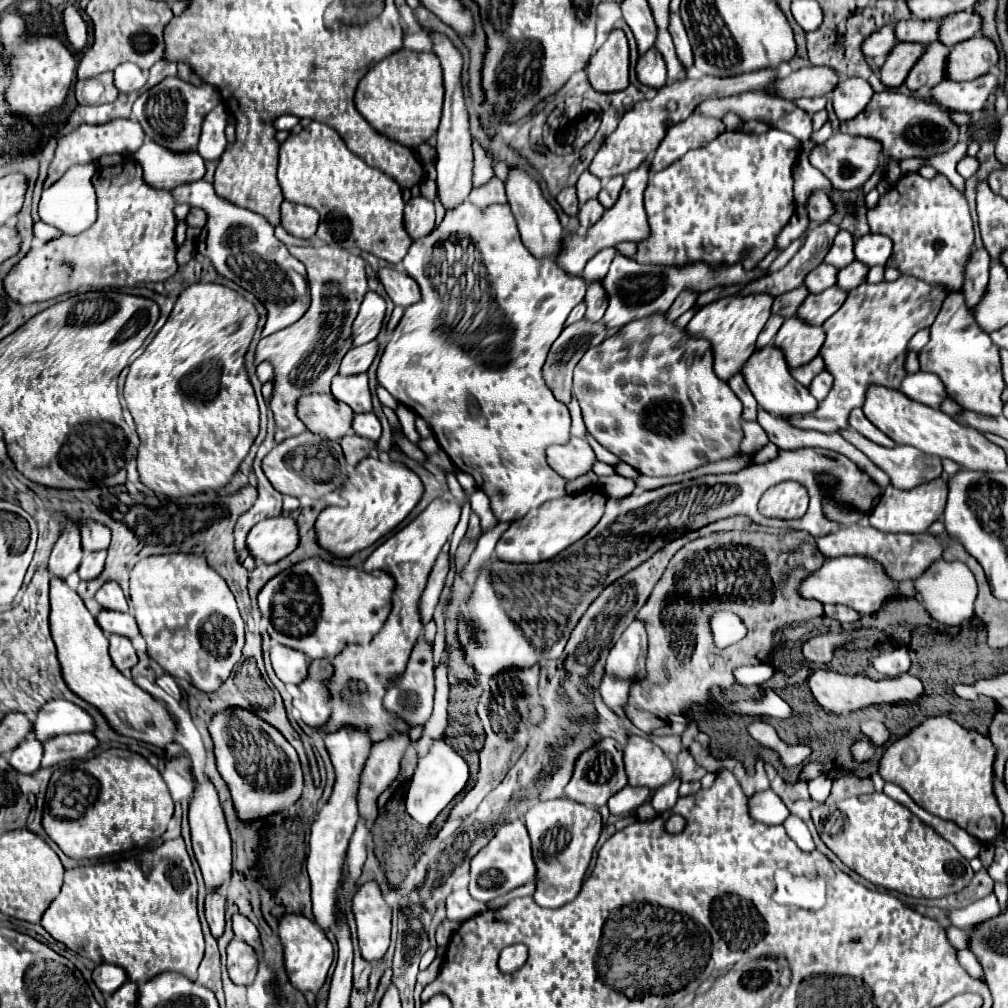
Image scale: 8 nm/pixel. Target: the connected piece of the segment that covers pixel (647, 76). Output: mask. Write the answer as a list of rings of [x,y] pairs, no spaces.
[[[657,48],[647,50],[635,66],[637,72],[637,80],[645,86],[651,88],[661,88],[667,80],[667,68],[665,68],[665,60],[661,58],[661,52]]]

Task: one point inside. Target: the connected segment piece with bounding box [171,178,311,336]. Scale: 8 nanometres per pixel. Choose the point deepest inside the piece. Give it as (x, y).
(241, 244)

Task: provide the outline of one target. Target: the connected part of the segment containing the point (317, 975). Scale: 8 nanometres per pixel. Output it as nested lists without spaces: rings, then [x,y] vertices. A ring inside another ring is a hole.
[[[285,914],[285,918],[279,924],[279,932],[285,944],[285,968],[291,984],[301,992],[319,992],[319,988],[325,984],[329,966],[333,962],[333,946],[329,938],[313,920],[301,914]]]

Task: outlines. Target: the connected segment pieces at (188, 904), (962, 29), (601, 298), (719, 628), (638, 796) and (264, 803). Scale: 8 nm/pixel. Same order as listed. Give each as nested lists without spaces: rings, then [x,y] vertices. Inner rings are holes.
[[[183,838],[163,842],[153,850],[119,862],[97,862],[65,870],[63,888],[43,914],[41,926],[79,956],[85,956],[95,964],[109,962],[121,966],[129,980],[137,984],[169,970],[195,980],[199,962],[203,960],[205,942],[197,916],[197,880]]]
[[[957,12],[953,16],[941,18],[939,42],[945,46],[955,46],[967,38],[973,38],[981,30],[981,18],[975,12]]]
[[[591,284],[587,288],[587,294],[585,294],[585,304],[587,304],[587,312],[583,316],[583,320],[589,320],[589,322],[599,322],[607,310],[607,296],[601,288],[601,284]]]
[[[717,612],[711,618],[711,630],[713,630],[715,644],[719,648],[735,644],[737,640],[741,640],[741,636],[745,636],[743,622],[739,618],[735,618],[735,614],[731,614],[731,612]]]
[[[625,786],[613,798],[609,798],[609,810],[615,816],[627,816],[633,810],[637,810],[647,800],[647,796],[649,796],[649,790],[647,788]]]
[[[231,706],[211,716],[207,724],[209,736],[215,746],[217,770],[227,782],[233,798],[237,818],[245,824],[269,818],[277,812],[285,812],[291,804],[301,798],[303,792],[303,770],[295,748],[285,736],[263,718],[257,718],[243,706]]]

